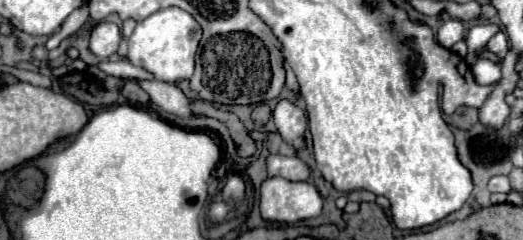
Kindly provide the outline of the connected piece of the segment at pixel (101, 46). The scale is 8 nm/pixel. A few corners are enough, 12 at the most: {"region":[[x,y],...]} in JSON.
{"region":[[99,23],[89,49],[107,59],[117,53],[121,31],[115,23]]}

